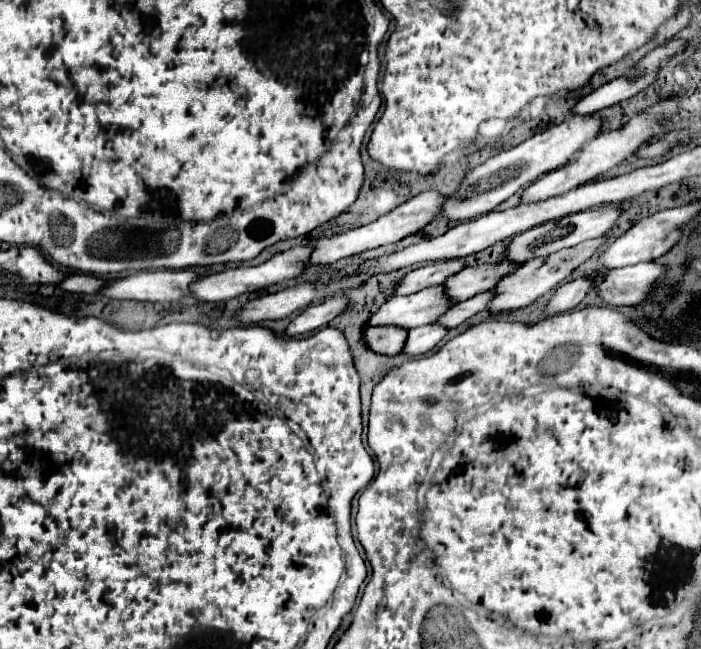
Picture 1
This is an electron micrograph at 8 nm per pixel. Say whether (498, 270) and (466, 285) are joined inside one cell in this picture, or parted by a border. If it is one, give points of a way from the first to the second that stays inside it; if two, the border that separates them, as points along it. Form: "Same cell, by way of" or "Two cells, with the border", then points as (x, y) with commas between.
Same cell, by way of (466, 281)

